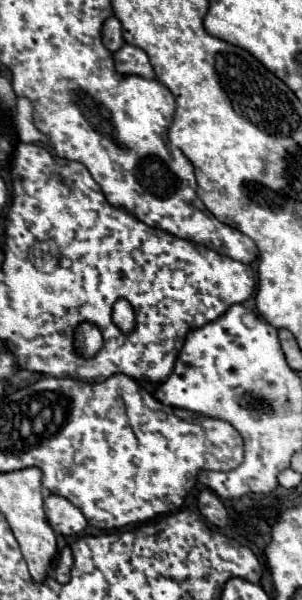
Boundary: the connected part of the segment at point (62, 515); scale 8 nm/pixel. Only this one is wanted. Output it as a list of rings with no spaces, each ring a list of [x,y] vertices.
[[[53,493],[45,497],[45,515],[53,531],[61,535],[77,535],[87,527],[87,519],[83,517],[81,509],[71,505],[71,501],[65,497]]]

